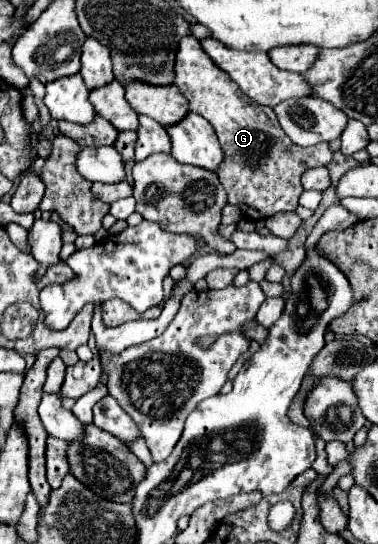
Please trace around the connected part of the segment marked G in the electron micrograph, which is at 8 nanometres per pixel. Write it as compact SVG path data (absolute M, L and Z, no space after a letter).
M192 35L182 37L178 43L176 63L174 63L174 85L188 99L190 111L202 115L214 127L214 131L218 135L218 141L220 141L222 151L224 151L224 159L222 159L220 167L216 169L216 173L218 173L220 183L224 185L224 189L228 193L228 203L238 205L242 209L242 215L246 219L254 219L254 221L268 219L280 211L296 211L298 199L304 193L304 189L300 185L300 175L310 167L320 167L320 165L330 163L332 151L330 151L328 143L300 147L294 141L290 141L290 137L282 131L274 111L266 105L252 101L246 93L242 93L240 87L234 81L230 81L228 75L224 75L214 65L214 61L210 61L210 57L200 49L200 41Z

